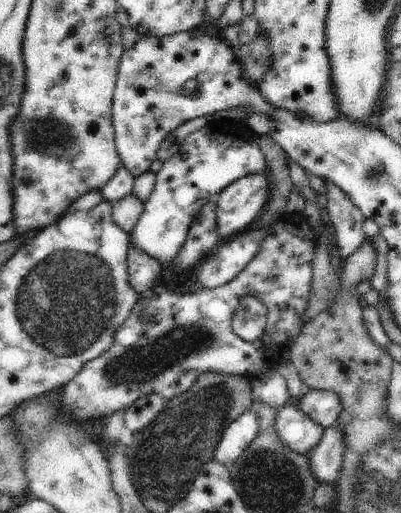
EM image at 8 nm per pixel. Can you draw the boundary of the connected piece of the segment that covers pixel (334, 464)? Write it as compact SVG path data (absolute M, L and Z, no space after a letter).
M339 425L327 427L321 442L309 453L310 471L321 484L334 484L343 462L345 443Z

